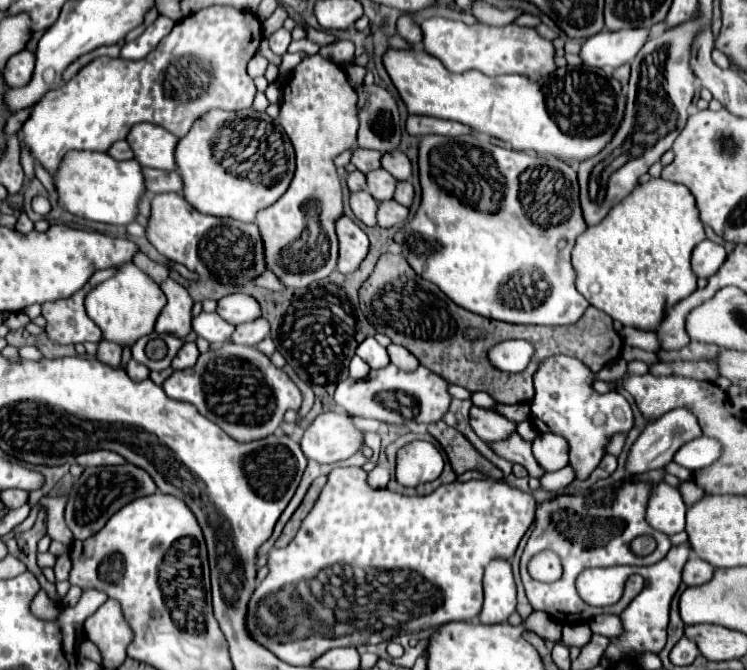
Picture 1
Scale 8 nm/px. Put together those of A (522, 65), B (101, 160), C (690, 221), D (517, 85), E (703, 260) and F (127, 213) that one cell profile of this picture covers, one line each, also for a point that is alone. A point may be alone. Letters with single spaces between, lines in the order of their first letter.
A
B F
C
D
E

